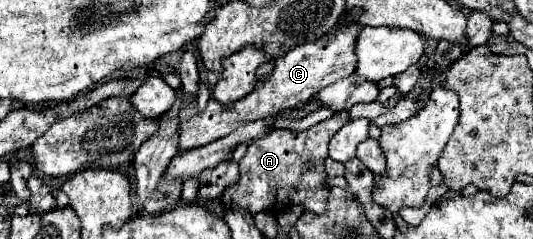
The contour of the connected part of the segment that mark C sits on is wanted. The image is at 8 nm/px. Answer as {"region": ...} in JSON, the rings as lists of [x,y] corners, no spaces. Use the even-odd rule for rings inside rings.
{"region":[[[353,23],[347,27],[339,27],[337,31],[333,31],[331,37],[321,37],[319,41],[293,47],[283,59],[275,61],[275,69],[269,75],[255,81],[251,93],[247,93],[243,99],[237,99],[235,103],[219,105],[217,101],[209,99],[203,113],[197,113],[189,119],[179,119],[179,151],[189,151],[191,147],[203,147],[211,141],[217,141],[247,121],[275,115],[281,109],[299,107],[307,99],[311,99],[319,89],[351,75],[355,71],[353,47],[359,31],[361,25]]]}

